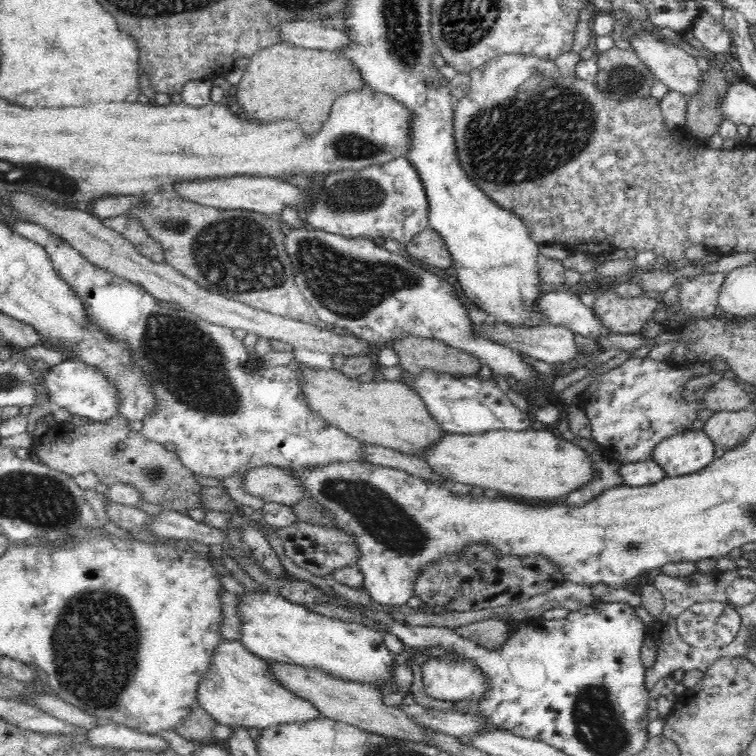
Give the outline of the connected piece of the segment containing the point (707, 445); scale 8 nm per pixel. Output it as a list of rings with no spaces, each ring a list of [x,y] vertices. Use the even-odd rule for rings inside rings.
[[[702,430],[686,431],[664,438],[652,452],[652,461],[662,467],[666,477],[684,476],[706,468],[714,460],[716,445]]]

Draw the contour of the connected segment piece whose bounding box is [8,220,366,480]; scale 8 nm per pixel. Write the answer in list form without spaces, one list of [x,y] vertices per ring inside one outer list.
[[[20,220],[14,222],[14,224],[8,225],[14,232],[21,234],[24,238],[41,244],[46,249],[46,252],[51,258],[52,266],[60,276],[64,277],[64,280],[68,281],[68,285],[70,285],[70,287],[74,289],[74,293],[80,297],[80,300],[84,303],[84,309],[86,309],[86,313],[88,313],[88,317],[90,317],[92,323],[98,325],[104,333],[108,333],[108,335],[112,335],[114,339],[118,339],[120,343],[128,343],[128,349],[130,349],[130,353],[132,353],[134,365],[138,365],[138,367],[142,369],[142,375],[149,381],[149,384],[157,397],[157,408],[143,421],[144,426],[142,426],[142,430],[139,431],[140,435],[144,435],[148,440],[154,440],[154,442],[162,445],[168,443],[176,445],[175,453],[180,458],[180,461],[185,468],[188,468],[195,474],[201,474],[208,478],[212,477],[224,480],[225,478],[232,476],[234,472],[239,472],[244,476],[246,471],[258,466],[276,466],[290,470],[302,467],[324,466],[324,464],[332,464],[332,462],[352,462],[352,460],[366,462],[364,444],[358,439],[354,439],[348,433],[344,433],[342,430],[326,423],[324,418],[320,417],[320,415],[316,415],[316,413],[312,412],[312,409],[308,407],[308,403],[306,403],[306,399],[304,399],[304,386],[302,386],[302,378],[300,377],[303,370],[307,367],[304,364],[298,364],[292,360],[289,364],[284,366],[263,368],[262,360],[260,359],[261,357],[251,358],[250,355],[248,355],[248,351],[246,351],[246,346],[242,343],[242,340],[234,337],[233,328],[212,324],[184,309],[177,310],[160,306],[158,300],[151,294],[148,294],[139,284],[120,278],[114,273],[97,267],[85,256],[82,256],[73,246],[70,246],[70,244],[64,242],[60,237],[52,234],[49,230],[42,228],[38,224]]]

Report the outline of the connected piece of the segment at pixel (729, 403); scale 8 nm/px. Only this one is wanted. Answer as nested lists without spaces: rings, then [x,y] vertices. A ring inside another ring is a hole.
[[[727,375],[716,382],[704,396],[704,407],[710,411],[740,411],[753,407],[753,399],[740,383]]]

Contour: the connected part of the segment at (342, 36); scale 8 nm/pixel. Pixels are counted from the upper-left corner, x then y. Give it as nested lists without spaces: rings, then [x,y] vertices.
[[[286,21],[277,26],[277,31],[282,43],[302,48],[341,53],[352,44],[345,31],[314,21]]]

